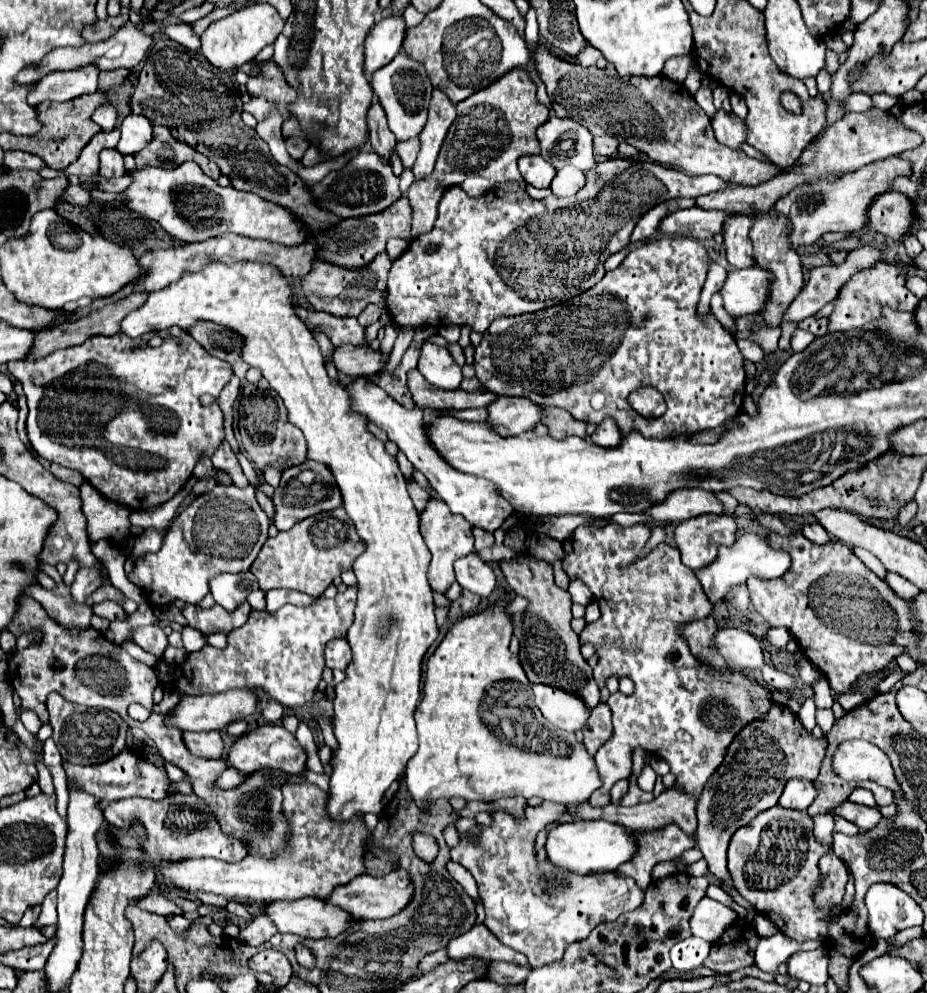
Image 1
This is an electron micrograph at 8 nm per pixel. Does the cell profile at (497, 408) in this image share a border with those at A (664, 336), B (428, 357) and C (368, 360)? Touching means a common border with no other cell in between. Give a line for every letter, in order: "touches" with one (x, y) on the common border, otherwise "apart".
A: touches (519, 396)
B: apart
C: apart

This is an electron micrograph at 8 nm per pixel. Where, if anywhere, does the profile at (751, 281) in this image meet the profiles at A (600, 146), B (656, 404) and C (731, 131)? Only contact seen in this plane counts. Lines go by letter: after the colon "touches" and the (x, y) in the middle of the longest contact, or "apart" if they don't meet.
A: apart
B: apart
C: apart

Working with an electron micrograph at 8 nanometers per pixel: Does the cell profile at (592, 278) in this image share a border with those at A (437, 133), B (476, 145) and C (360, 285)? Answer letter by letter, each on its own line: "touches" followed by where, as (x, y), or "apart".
A: apart
B: touches (437, 212)
C: touches (390, 269)

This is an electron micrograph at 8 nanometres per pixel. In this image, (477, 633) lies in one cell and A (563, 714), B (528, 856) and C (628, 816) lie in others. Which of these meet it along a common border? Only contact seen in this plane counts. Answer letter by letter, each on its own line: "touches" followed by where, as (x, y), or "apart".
A: touches (563, 730)
B: touches (557, 801)
C: touches (577, 802)

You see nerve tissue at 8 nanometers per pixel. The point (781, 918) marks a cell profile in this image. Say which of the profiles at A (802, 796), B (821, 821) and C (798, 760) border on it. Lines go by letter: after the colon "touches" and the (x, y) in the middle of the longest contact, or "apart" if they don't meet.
A: touches (791, 808)
B: touches (813, 831)
C: touches (731, 838)

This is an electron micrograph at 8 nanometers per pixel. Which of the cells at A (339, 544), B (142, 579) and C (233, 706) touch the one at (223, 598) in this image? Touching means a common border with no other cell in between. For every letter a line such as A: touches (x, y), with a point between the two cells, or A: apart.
A: touches (255, 577)
B: touches (223, 572)
C: apart

